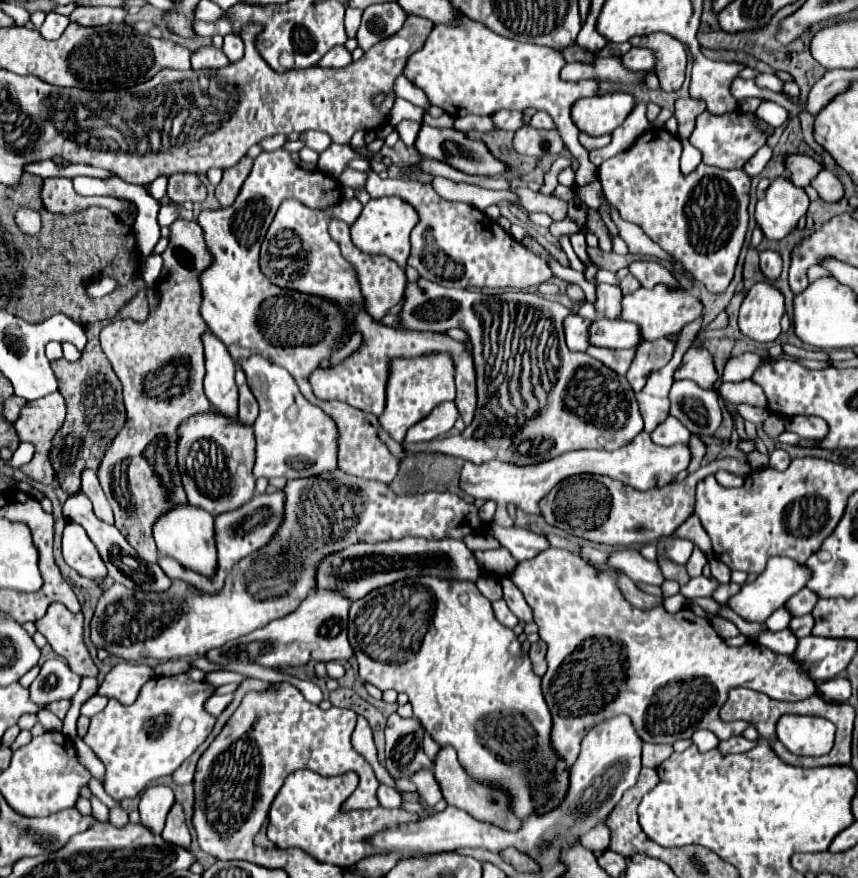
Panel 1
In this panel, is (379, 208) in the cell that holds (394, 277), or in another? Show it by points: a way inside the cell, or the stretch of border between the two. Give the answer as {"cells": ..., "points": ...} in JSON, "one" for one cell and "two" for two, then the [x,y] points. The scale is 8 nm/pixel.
{"cells":"two","points":[[351,227],[351,240],[361,252],[370,255],[388,256],[406,271]]}

